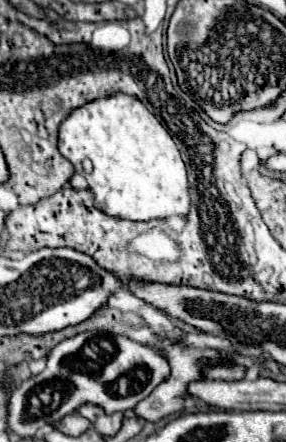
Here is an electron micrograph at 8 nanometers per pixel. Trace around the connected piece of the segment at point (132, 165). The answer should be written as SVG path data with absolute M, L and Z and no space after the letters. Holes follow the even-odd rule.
M113 93L73 109L59 127L59 151L87 179L97 207L107 215L149 221L189 213L189 181L179 149L137 97ZM83 159L91 161L91 171L83 169Z

